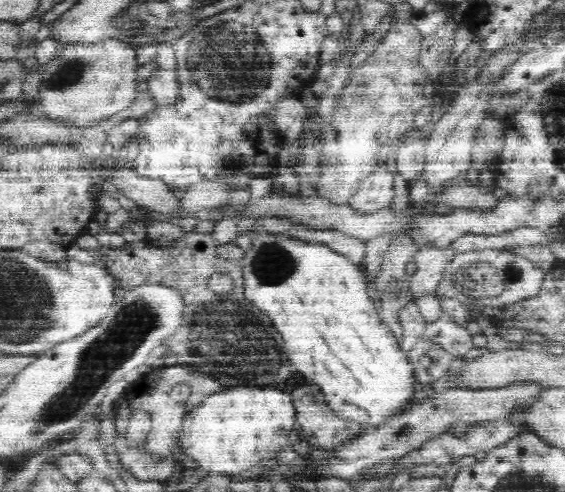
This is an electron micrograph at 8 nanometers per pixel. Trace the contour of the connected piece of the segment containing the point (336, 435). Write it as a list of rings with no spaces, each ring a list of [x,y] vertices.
[[[297,386],[290,399],[295,409],[292,430],[312,448],[331,451],[341,441],[365,432],[363,426],[337,418],[315,386]]]

